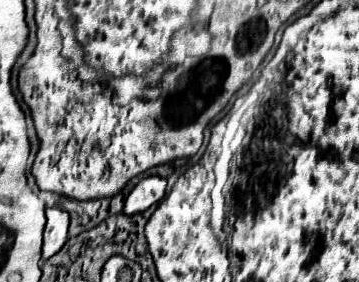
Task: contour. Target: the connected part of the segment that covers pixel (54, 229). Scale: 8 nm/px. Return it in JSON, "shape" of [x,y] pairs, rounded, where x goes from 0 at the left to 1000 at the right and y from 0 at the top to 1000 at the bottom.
{"shape":[[[145,734],[128,741],[128,805],[123,805],[123,862],[117,862],[117,918],[139,918],[156,904],[189,840],[189,755],[178,741]]]}

